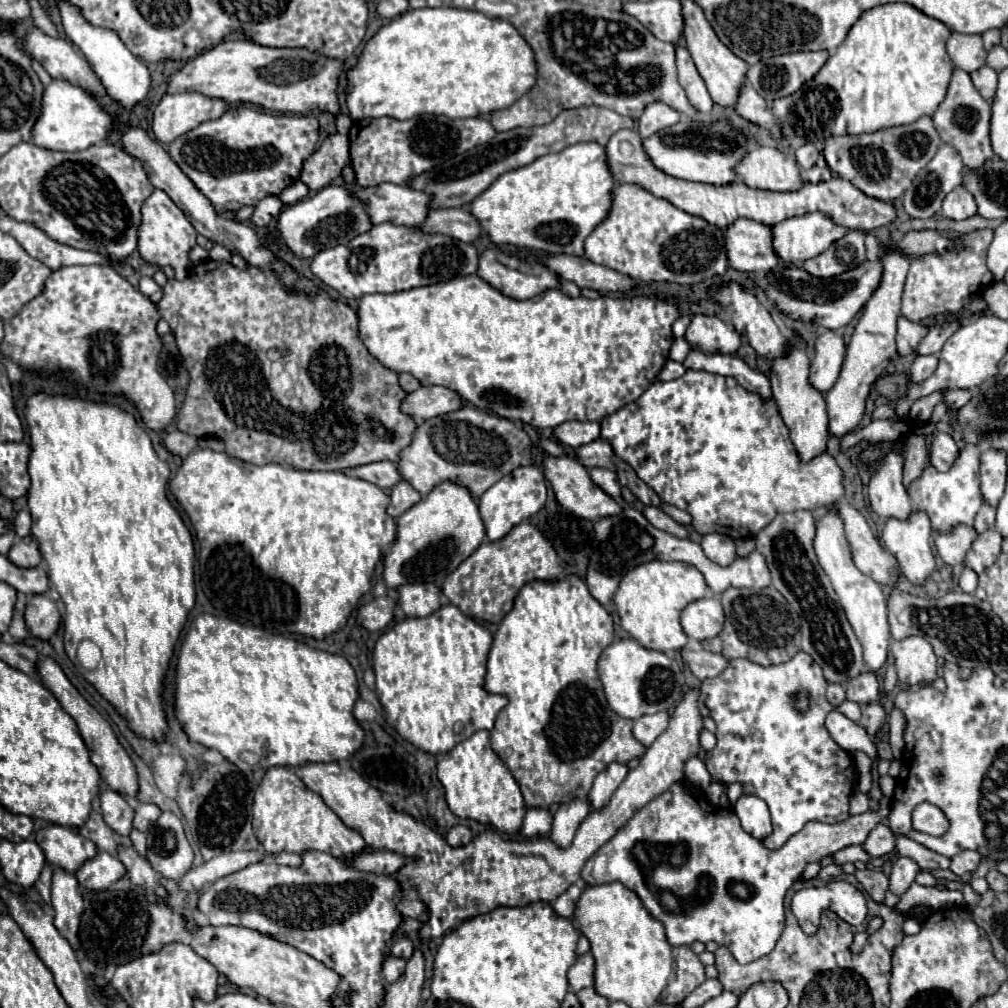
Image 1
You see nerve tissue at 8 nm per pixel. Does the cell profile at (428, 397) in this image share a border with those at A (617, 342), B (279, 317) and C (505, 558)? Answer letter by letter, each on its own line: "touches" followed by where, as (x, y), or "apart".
A: touches (446, 387)
B: touches (406, 413)
C: apart

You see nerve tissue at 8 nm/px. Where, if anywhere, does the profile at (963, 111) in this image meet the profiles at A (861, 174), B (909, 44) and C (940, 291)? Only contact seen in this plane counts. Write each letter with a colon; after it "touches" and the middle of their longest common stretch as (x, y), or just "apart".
A: touches (936, 130)
B: touches (946, 93)
C: apart

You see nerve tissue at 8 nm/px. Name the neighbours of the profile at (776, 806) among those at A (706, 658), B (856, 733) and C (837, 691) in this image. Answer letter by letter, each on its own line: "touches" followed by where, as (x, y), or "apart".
A: touches (715, 675)
B: touches (832, 737)
C: touches (826, 697)

